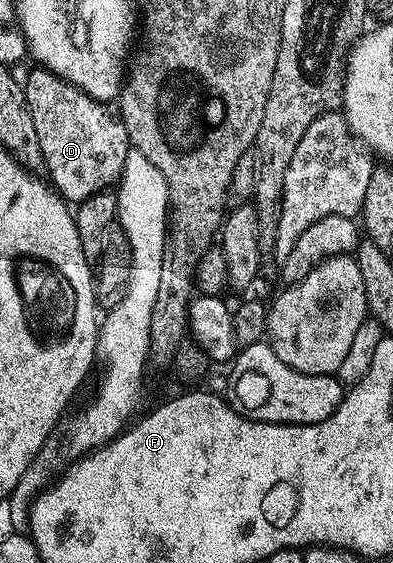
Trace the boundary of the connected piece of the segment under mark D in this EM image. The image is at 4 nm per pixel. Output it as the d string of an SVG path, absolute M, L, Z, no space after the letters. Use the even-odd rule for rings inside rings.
M35 66L32 69L27 80L22 81L23 93L27 99L29 114L33 114L33 127L37 129L43 168L51 175L49 180L55 191L68 202L78 202L118 185L119 177L123 175L127 153L132 151L122 120L112 109L111 112L107 109L110 107L104 101L94 100L65 78L53 74L42 66Z

